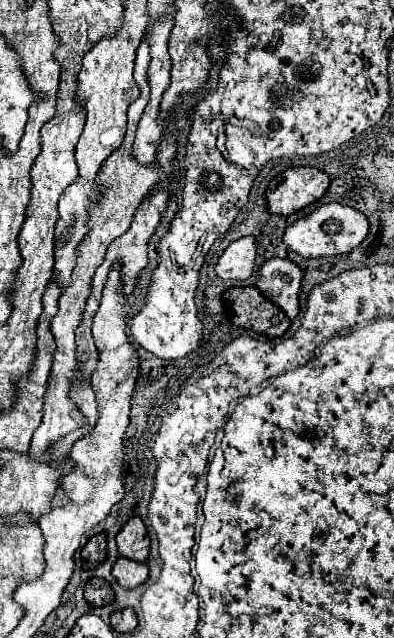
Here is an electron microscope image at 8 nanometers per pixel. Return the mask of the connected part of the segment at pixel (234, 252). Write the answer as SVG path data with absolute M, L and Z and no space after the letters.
M241 237L233 241L215 265L215 275L219 279L249 279L255 267L257 245L253 237Z

